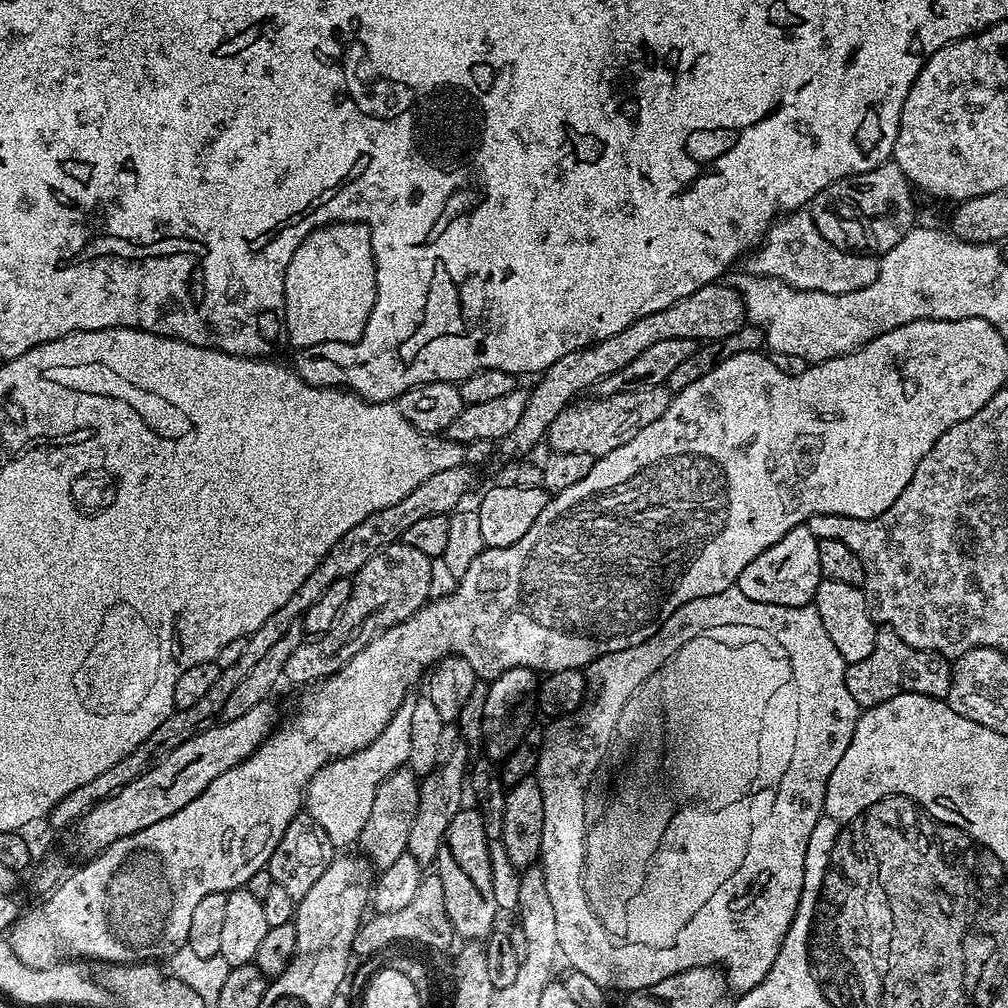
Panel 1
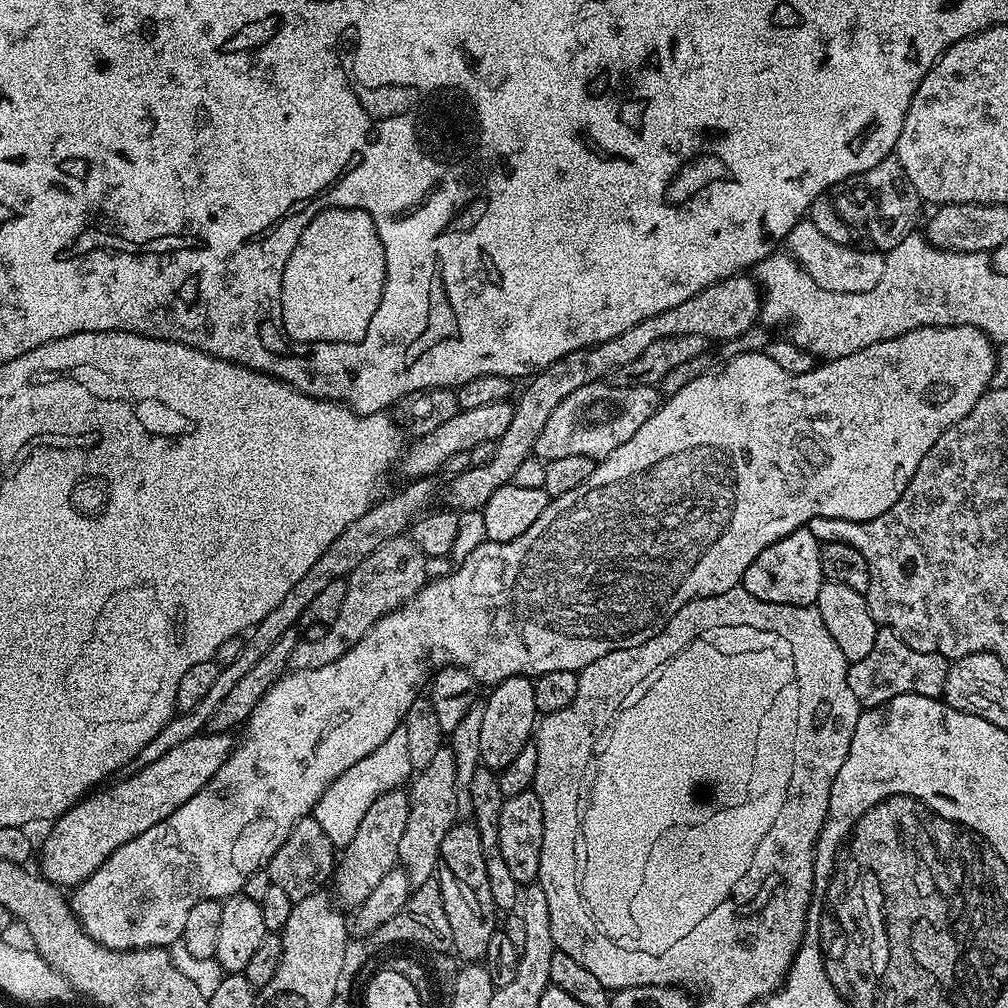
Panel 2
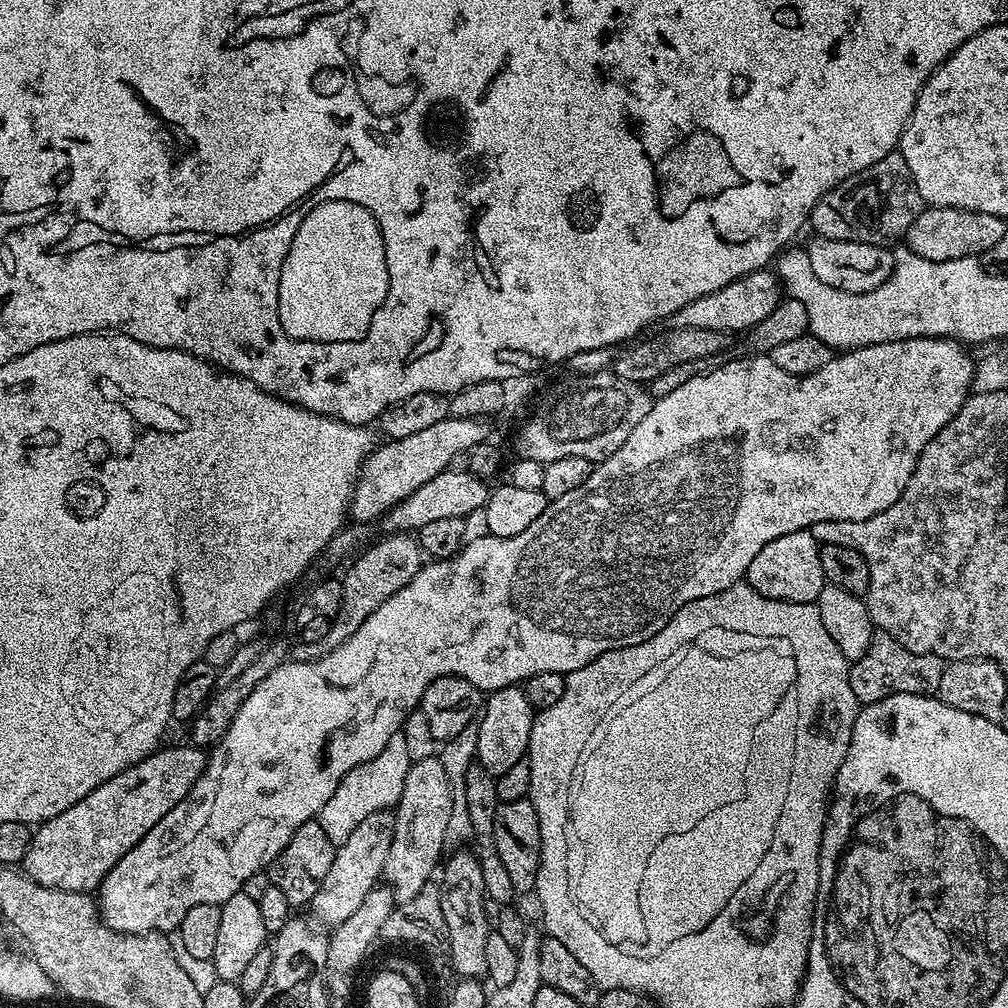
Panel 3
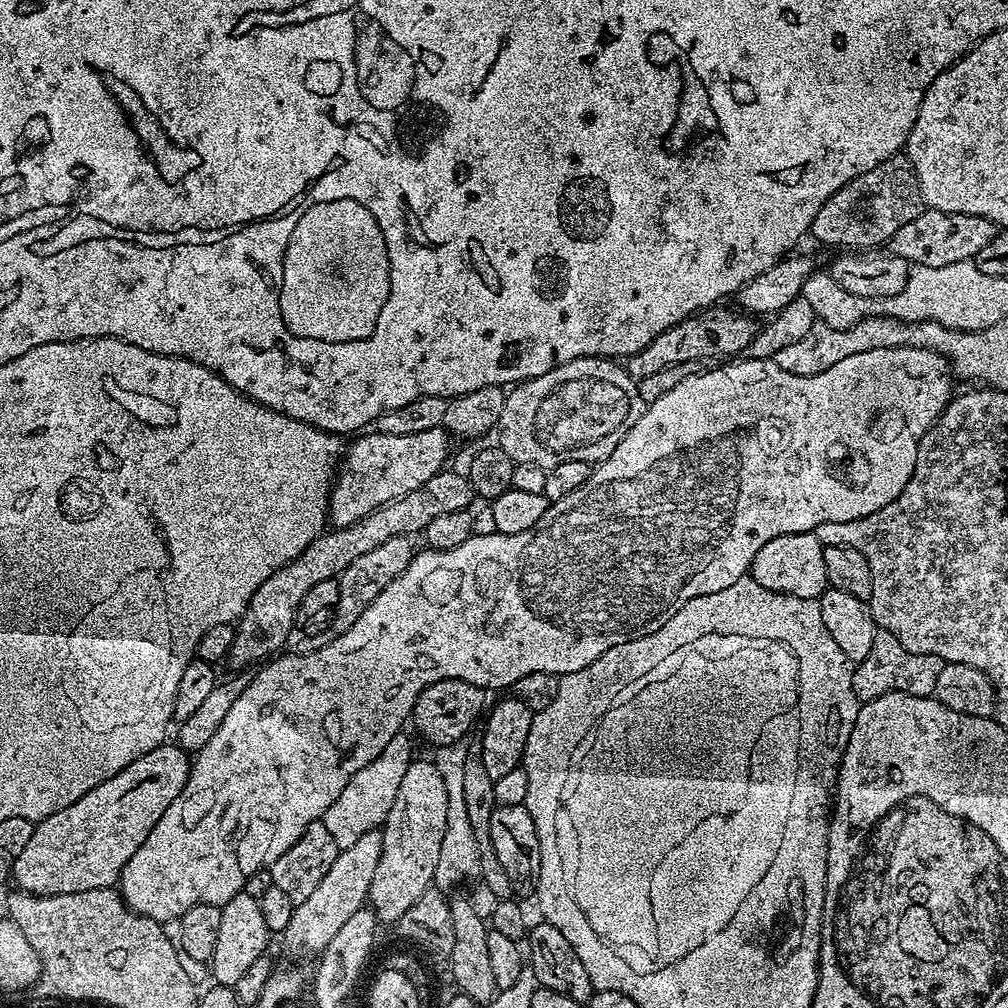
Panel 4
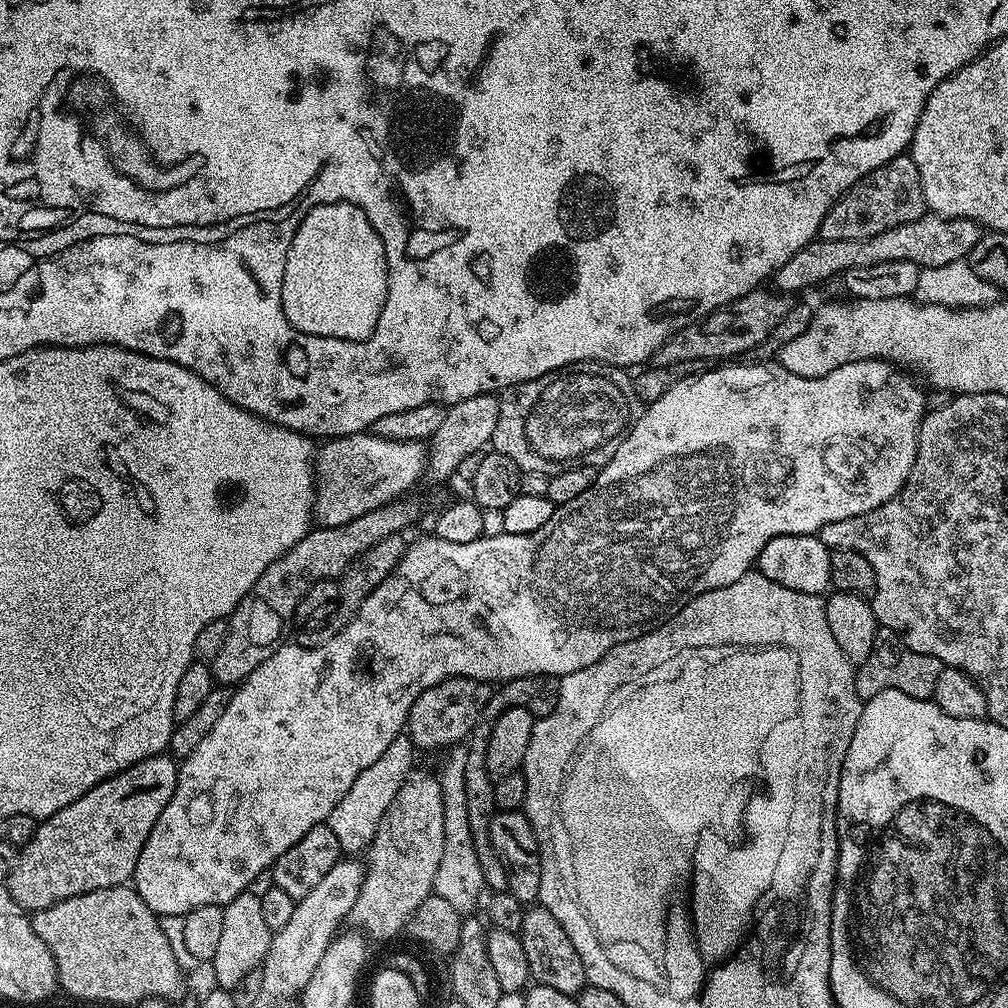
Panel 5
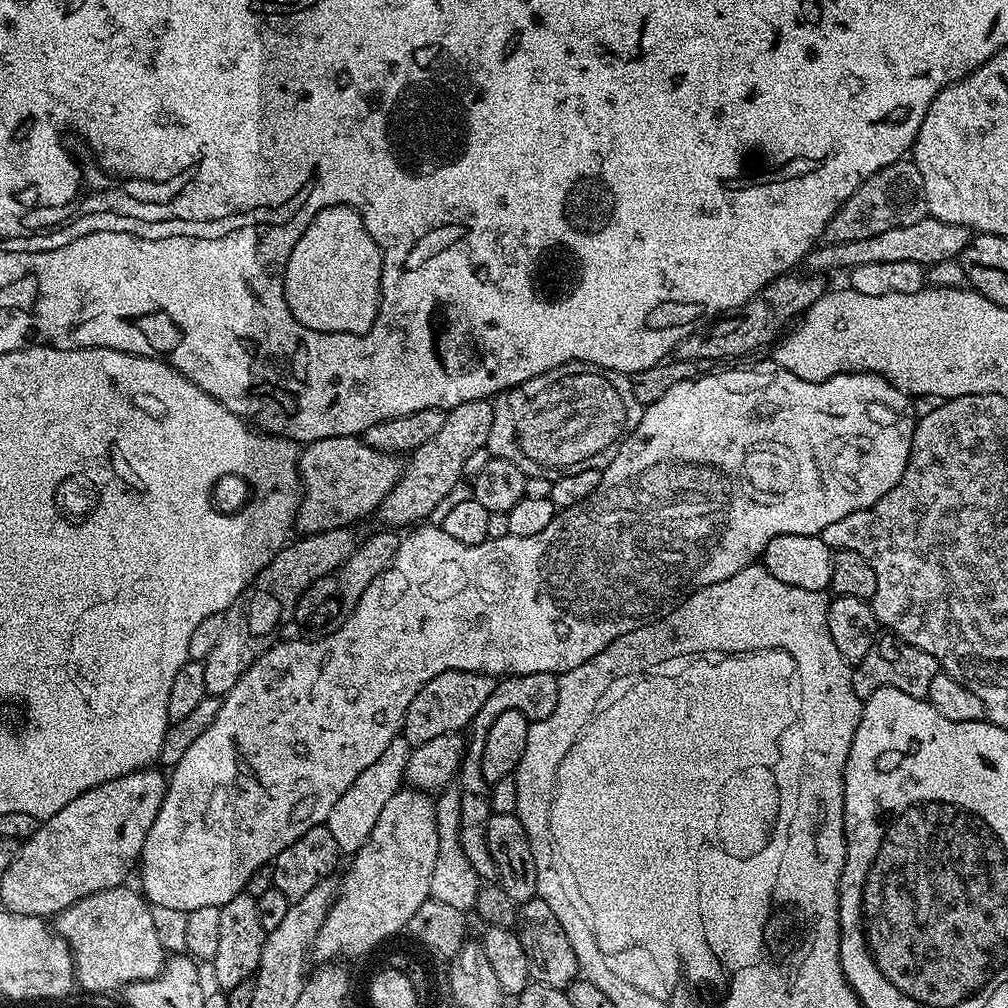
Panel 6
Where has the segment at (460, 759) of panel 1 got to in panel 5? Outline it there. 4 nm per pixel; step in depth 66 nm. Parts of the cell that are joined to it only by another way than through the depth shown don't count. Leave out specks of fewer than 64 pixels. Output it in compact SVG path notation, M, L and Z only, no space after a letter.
M409 775L404 785L394 794L394 802L390 802L386 814L382 814L382 822L378 822L378 830L366 849L368 860L364 864L364 881L350 915L351 922L356 923L353 925L359 931L373 941L384 940L387 936L396 936L405 931L414 910L418 910L424 899L433 895L434 874L438 874L438 862L442 862L442 842L445 838L444 799L439 779L435 775Z

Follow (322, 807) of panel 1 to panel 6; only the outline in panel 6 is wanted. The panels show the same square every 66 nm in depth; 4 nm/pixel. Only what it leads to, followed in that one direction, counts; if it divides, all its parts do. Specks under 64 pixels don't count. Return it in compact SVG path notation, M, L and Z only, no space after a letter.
M398 735L394 738L394 742L390 742L390 746L386 746L386 750L382 750L378 762L374 762L374 766L366 766L366 770L362 770L362 774L354 778L346 794L342 794L338 802L334 802L334 810L330 810L326 826L330 834L334 834L334 842L338 842L341 853L355 854L364 845L366 838L370 838L370 830L374 830L374 822L378 822L378 814L382 814L386 802L390 802L390 798L394 798L394 794L400 791L405 783L405 759L404 737Z

